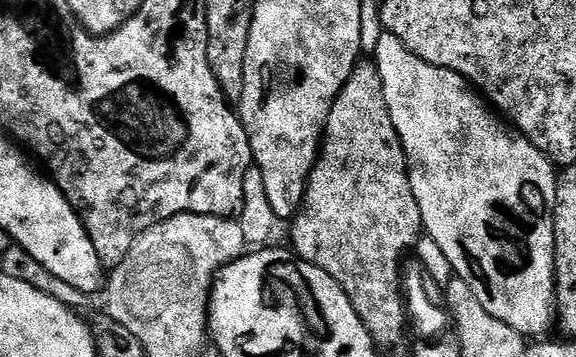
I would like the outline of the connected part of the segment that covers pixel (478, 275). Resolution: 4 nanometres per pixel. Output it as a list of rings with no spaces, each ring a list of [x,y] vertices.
[[[386,32],[380,33],[379,43],[375,46],[374,57],[377,59],[377,65],[381,72],[382,84],[385,88],[385,102],[389,104],[389,114],[393,116],[393,126],[397,128],[397,136],[401,136],[401,144],[405,148],[405,156],[407,157],[407,168],[411,172],[411,187],[413,188],[413,196],[417,196],[417,204],[421,208],[421,220],[426,237],[435,241],[437,248],[441,248],[441,252],[445,252],[445,260],[449,260],[454,277],[460,278],[465,284],[469,284],[469,288],[473,288],[473,296],[477,296],[477,300],[481,300],[481,308],[485,308],[485,312],[489,312],[489,316],[497,316],[497,320],[501,320],[505,324],[509,324],[509,328],[513,328],[518,334],[530,336],[530,334],[539,334],[535,336],[543,336],[557,318],[555,308],[555,187],[557,185],[557,170],[551,159],[546,158],[541,151],[530,142],[528,138],[516,132],[474,89],[469,88],[467,79],[462,78],[457,72],[446,70],[440,66],[429,64],[425,60],[421,60],[413,52],[409,52],[405,48],[405,44],[401,44],[401,40],[397,40],[397,36]]]

